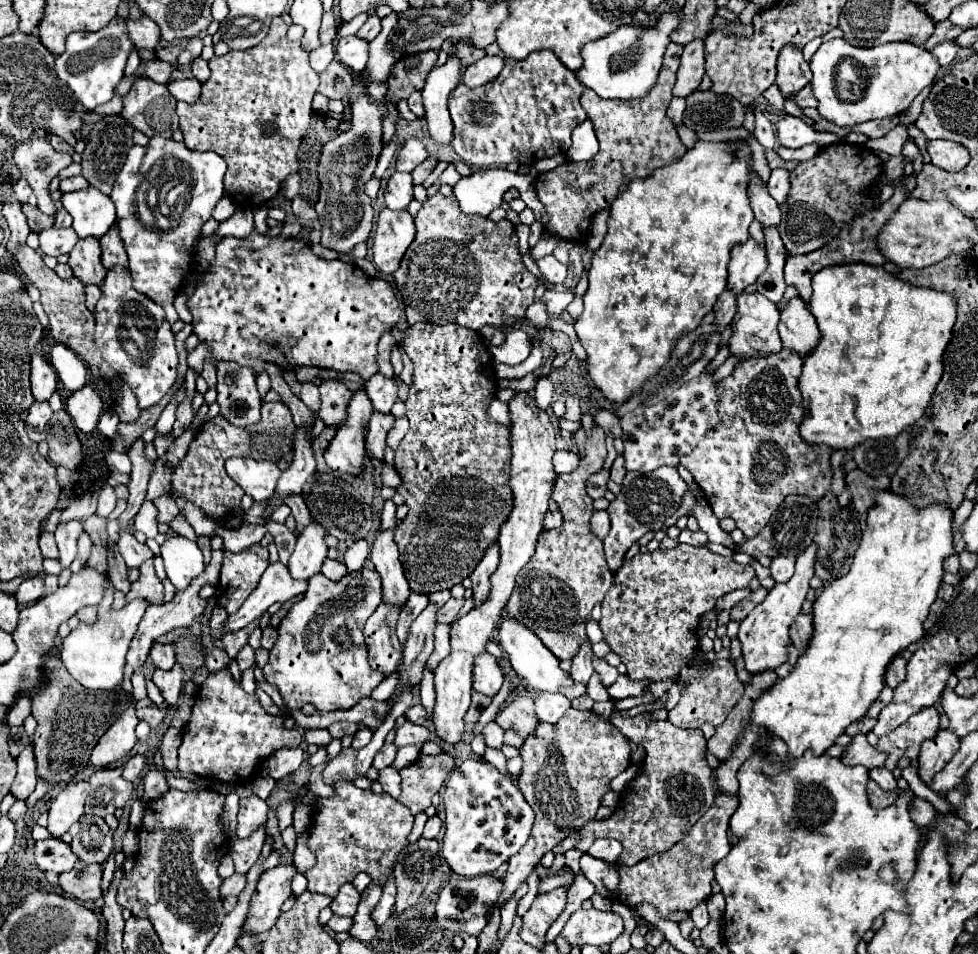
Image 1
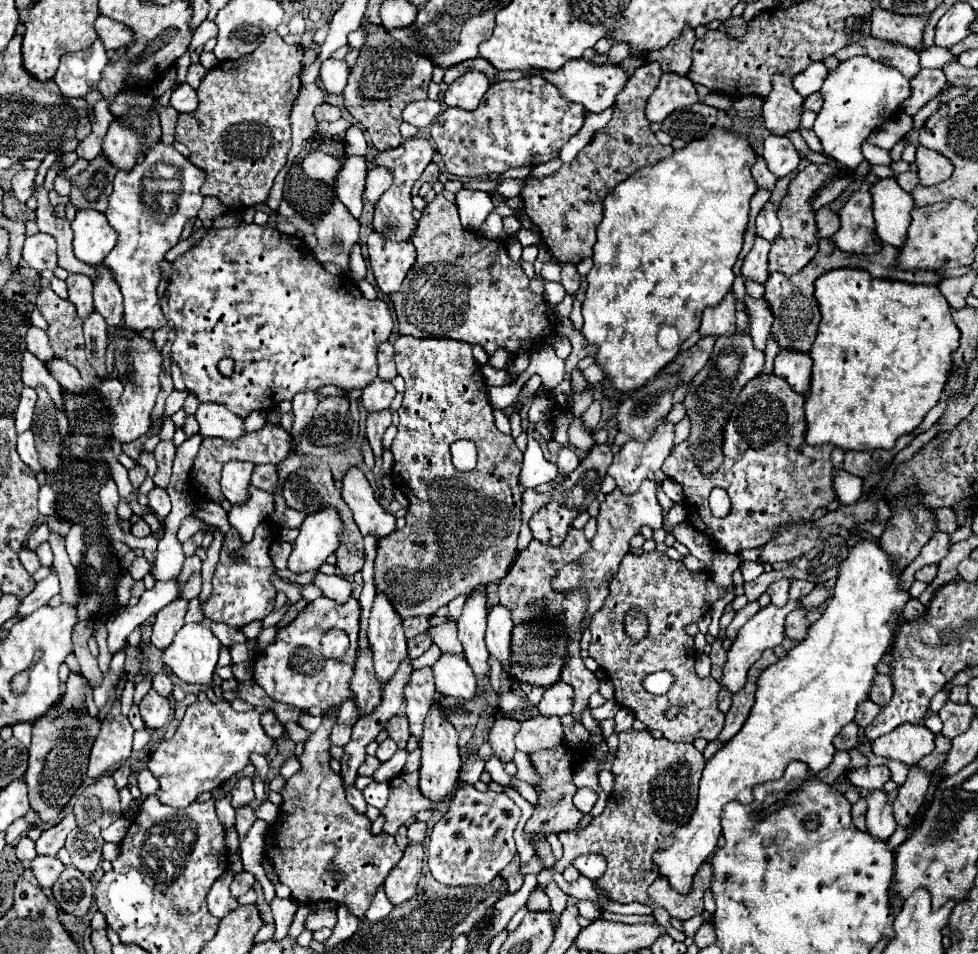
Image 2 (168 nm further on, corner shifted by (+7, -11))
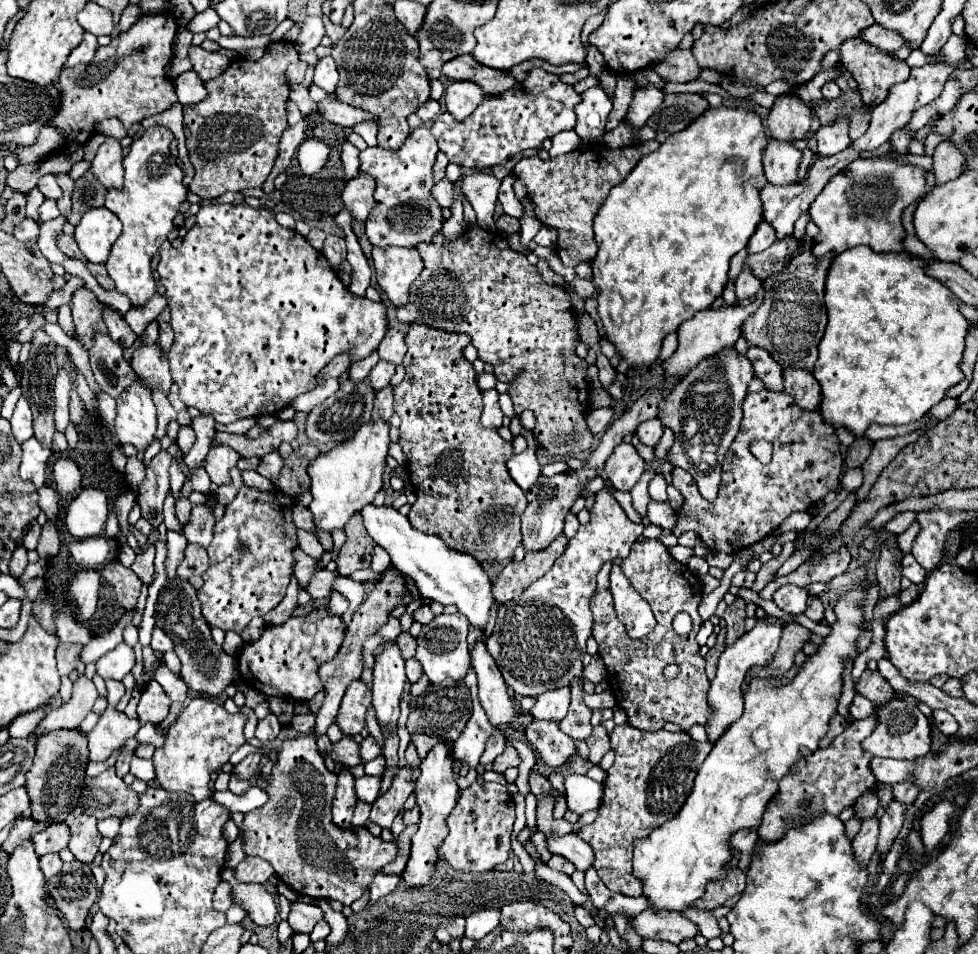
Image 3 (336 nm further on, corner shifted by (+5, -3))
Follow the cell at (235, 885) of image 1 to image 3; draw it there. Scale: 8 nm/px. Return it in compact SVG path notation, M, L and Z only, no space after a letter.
M245 858L235 868L235 878L243 884L265 884L271 874L273 868L263 858Z

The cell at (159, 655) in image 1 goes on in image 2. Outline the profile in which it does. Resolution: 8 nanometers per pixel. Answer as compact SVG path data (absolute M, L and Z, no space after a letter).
M155 674L155 676L153 676L153 688L155 688L157 692L161 692L161 696L171 698L173 684L171 684L171 680L169 680L167 674Z

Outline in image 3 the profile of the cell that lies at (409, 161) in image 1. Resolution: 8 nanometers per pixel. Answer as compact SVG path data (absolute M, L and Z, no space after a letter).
M355 176L347 182L343 190L343 204L351 210L353 218L357 220L367 220L371 208L373 208L373 192L375 190L375 180L371 176Z

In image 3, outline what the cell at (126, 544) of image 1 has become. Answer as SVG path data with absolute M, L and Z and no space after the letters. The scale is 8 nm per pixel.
M149 546L145 548L143 552L137 554L135 562L131 564L133 572L145 582L145 584L151 584L153 582L153 560L155 560L155 546Z

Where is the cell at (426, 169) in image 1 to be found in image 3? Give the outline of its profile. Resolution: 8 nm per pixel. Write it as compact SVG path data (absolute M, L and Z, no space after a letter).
M439 152L439 154L437 154L437 160L435 160L435 164L433 164L433 180L435 180L435 182L443 180L447 164L449 164L447 156L443 156L443 152Z

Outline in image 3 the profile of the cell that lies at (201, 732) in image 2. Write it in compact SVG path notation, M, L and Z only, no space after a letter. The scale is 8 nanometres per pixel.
M195 696L183 708L181 716L171 724L165 734L163 748L157 748L153 754L155 764L155 780L167 792L187 792L195 800L203 800L211 796L209 780L213 772L219 772L231 758L231 754L245 744L243 728L247 724L247 716L237 712L229 714L223 704L213 698Z

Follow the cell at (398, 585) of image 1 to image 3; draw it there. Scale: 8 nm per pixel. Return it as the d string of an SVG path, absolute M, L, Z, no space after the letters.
M383 640L383 650L375 656L373 666L373 708L379 724L395 730L399 718L399 702L407 684L405 662L395 640Z

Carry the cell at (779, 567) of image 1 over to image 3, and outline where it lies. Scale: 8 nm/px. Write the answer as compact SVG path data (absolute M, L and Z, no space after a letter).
M785 584L781 586L775 594L773 594L773 602L791 614L803 614L805 610L805 602L807 602L807 590L795 584Z

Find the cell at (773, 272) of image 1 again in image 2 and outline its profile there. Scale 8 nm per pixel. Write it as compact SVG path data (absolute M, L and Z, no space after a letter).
M747 296L747 308L751 314L751 340L757 350L765 350L767 338L769 338L769 328L773 324L773 314L769 312L769 306L765 300L753 300Z

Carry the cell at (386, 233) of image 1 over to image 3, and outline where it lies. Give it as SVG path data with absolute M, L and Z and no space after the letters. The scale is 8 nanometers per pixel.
M373 248L373 264L377 270L377 282L387 298L395 304L407 304L409 286L423 270L421 256L415 248Z

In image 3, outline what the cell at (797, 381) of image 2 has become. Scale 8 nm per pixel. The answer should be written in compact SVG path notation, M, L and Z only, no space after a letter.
M785 368L783 380L785 380L785 392L791 394L801 408L817 410L817 406L821 404L821 388L811 372Z

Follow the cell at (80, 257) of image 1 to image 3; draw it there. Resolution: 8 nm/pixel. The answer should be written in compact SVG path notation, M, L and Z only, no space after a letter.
M83 286L73 292L71 310L73 310L73 322L75 322L77 336L81 338L85 348L91 348L93 332L95 330L107 332L105 322L101 318L101 302L95 298L95 294L91 290L87 290Z

